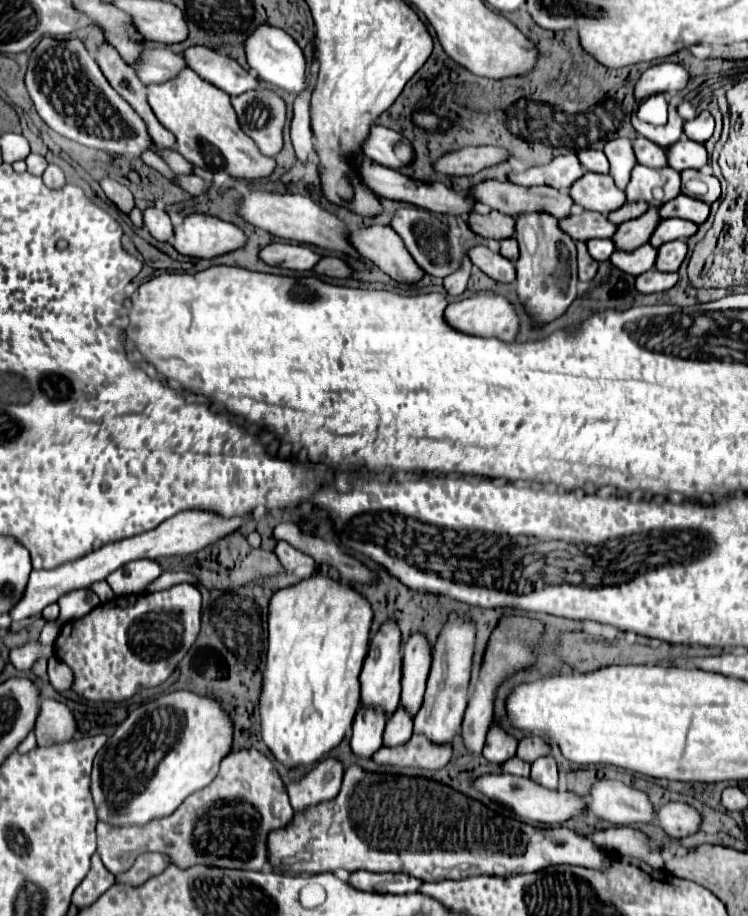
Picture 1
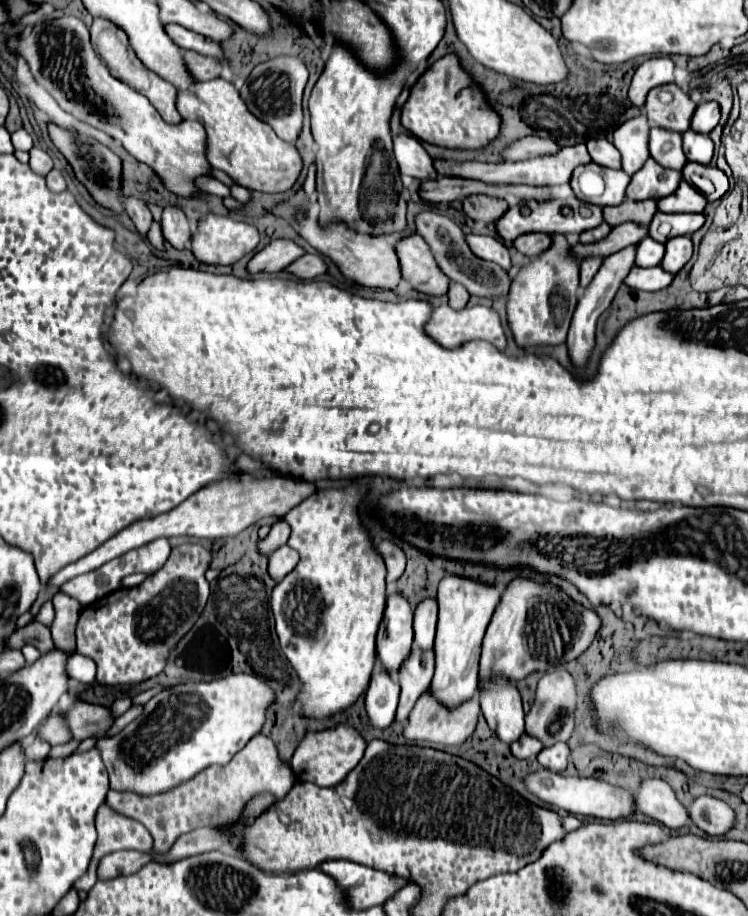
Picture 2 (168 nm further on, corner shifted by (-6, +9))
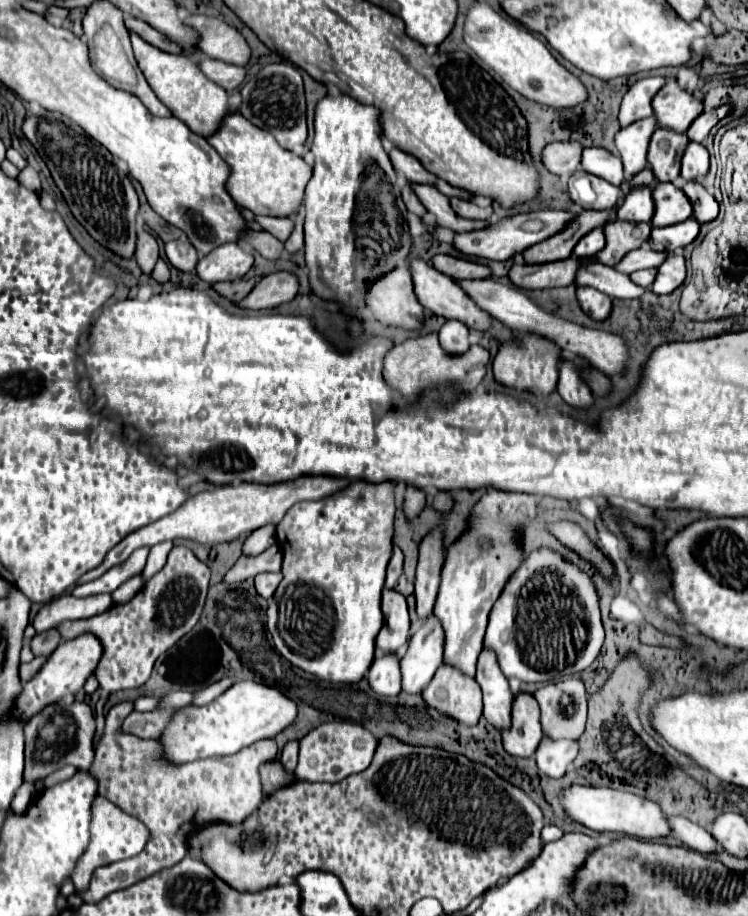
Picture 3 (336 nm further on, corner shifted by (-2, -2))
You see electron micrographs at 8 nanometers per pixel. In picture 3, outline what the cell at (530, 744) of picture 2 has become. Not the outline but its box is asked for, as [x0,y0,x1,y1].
[502,695,544,757]

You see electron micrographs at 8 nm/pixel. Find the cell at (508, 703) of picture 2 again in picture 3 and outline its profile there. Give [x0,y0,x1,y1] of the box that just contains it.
[476,649,514,729]

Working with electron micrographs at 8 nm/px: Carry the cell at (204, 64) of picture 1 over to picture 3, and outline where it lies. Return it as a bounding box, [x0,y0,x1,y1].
[124,17,182,53]

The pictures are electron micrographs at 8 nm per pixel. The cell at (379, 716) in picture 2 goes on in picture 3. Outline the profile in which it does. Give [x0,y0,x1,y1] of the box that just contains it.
[368,653,402,695]

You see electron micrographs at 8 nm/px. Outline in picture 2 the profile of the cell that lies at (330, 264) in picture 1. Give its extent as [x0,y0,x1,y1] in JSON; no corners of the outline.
[288,254,328,280]

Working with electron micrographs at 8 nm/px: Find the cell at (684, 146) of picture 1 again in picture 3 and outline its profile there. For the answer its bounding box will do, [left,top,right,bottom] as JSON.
[680,143,708,181]

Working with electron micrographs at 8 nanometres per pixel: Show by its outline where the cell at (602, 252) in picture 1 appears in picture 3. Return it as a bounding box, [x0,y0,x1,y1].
[574,227,604,257]

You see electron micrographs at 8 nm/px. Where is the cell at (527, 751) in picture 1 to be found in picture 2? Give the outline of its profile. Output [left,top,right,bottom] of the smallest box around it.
[526,670,576,746]

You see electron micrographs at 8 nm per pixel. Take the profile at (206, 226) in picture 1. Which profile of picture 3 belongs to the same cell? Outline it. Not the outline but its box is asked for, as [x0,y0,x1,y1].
[198,243,254,283]

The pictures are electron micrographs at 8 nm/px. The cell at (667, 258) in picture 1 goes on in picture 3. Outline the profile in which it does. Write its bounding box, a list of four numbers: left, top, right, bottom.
[652,255,686,295]

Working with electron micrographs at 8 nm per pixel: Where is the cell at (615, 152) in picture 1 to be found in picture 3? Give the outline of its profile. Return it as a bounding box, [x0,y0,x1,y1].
[616,117,656,177]

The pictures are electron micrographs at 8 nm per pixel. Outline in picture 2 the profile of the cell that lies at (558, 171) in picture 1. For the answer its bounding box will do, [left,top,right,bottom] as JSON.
[444,144,592,186]

